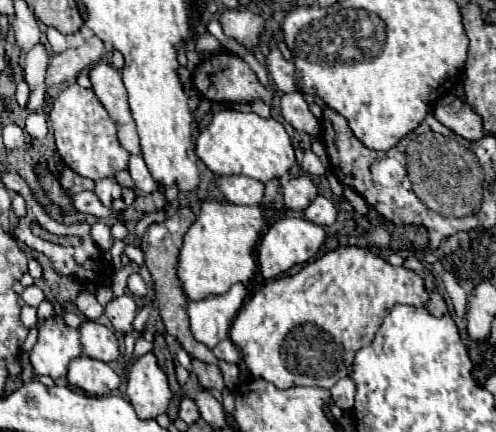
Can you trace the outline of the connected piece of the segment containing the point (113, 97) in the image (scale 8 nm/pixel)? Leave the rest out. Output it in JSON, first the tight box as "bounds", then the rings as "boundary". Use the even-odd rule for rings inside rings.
{"bounds":[90,62,140,154],"boundary":[[[98,62],[90,70],[90,82],[96,98],[102,102],[102,106],[106,108],[106,112],[110,114],[110,118],[118,128],[120,144],[130,154],[140,154],[140,140],[138,140],[134,118],[128,108],[126,88],[122,84],[120,70],[116,70],[108,62]]]}

